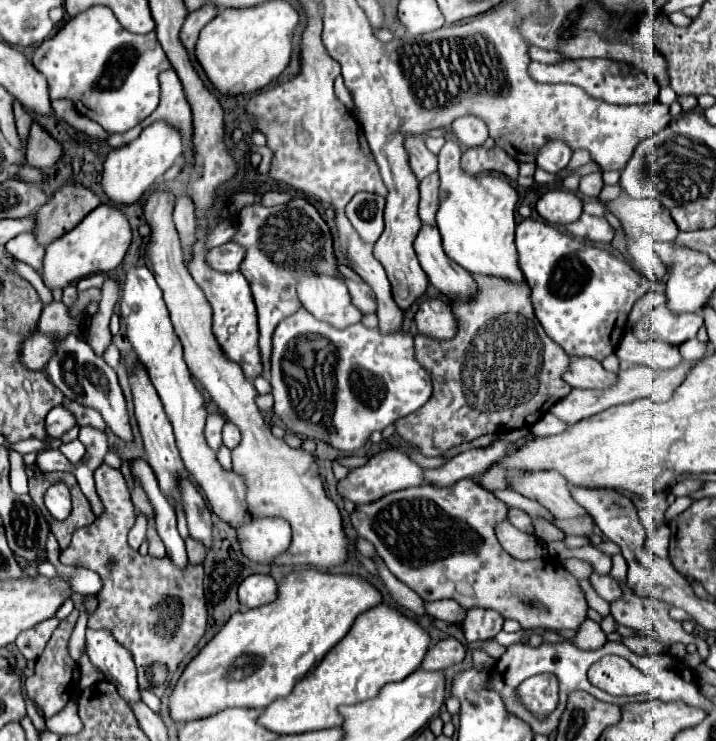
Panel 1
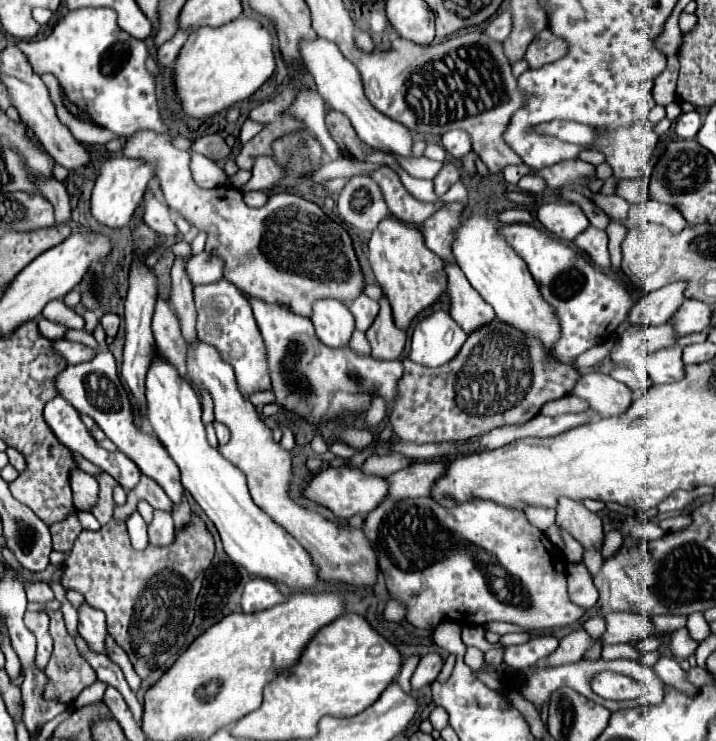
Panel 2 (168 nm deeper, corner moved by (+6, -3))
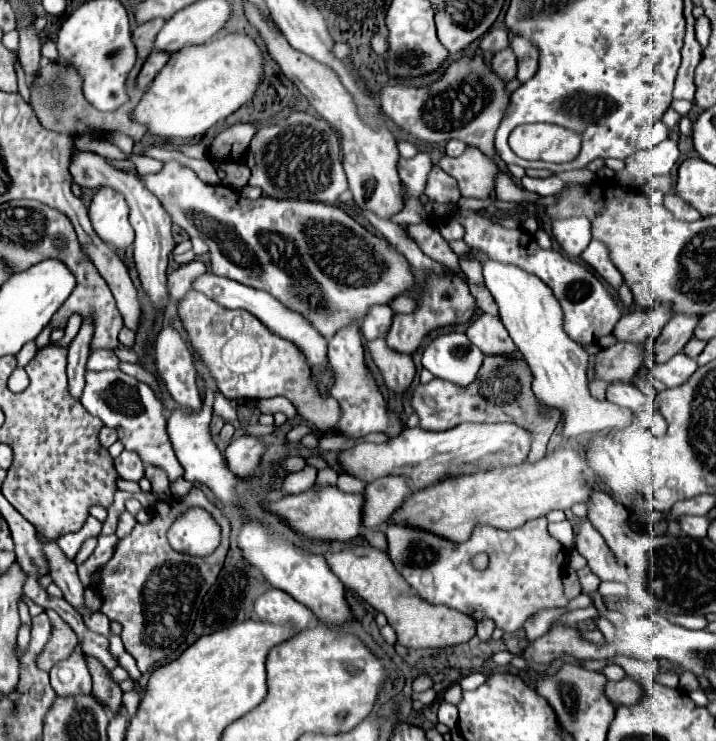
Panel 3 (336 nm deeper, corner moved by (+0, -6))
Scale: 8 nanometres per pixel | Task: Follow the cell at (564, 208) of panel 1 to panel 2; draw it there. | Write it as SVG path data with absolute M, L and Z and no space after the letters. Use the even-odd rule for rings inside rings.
M560 203L542 205L538 209L538 221L562 241L574 241L574 237L586 231L586 227L590 225L584 211L574 203L572 205L560 205Z

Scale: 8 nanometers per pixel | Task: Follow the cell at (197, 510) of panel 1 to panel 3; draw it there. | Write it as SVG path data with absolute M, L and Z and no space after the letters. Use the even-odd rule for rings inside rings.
M122 370L86 372L86 388L80 402L92 416L100 418L104 426L118 430L118 440L124 444L124 448L136 452L144 464L162 468L168 474L170 482L182 478L184 470L180 470L180 462L166 432L164 406L146 382L140 382L134 376L124 374Z

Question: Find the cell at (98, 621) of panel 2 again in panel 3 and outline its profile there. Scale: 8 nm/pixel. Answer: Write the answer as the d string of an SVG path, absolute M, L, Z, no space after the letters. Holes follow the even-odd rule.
M38 534L40 542L42 542L42 550L50 568L50 578L54 580L54 584L64 592L64 598L82 614L94 614L86 604L84 604L84 584L78 578L78 570L76 564L68 558L64 558L64 552L56 546L56 542L46 540L42 534Z

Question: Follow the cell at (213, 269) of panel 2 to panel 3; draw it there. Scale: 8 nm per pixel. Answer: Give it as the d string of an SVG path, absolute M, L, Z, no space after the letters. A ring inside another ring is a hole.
M192 260L192 262L176 268L172 274L168 274L170 298L174 298L174 300L184 298L184 294L188 294L192 290L192 282L196 278L204 276L204 272L208 272L208 266L202 260Z

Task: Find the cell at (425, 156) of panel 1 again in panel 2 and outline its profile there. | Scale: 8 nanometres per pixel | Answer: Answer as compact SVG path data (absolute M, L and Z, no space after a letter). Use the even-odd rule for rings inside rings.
M316 37L312 41L302 41L298 45L298 49L300 49L302 61L306 63L310 75L316 83L320 97L328 103L330 109L344 113L352 121L358 137L364 143L368 143L376 149L382 149L382 151L392 151L392 153L398 153L398 155L404 155L404 157L412 157L412 153L410 153L412 131L406 129L402 123L382 115L378 109L372 107L372 103L364 95L364 87L362 87L362 79L360 79L358 69L340 53L336 43Z

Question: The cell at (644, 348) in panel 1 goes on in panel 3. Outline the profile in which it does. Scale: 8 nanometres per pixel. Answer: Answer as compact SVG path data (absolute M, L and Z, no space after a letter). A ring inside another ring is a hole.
M680 352L680 354L674 354L674 358L670 358L668 362L652 366L650 370L668 388L676 388L676 386L682 386L684 382L688 382L688 378L696 372L696 368L698 368L696 360L692 360L690 356Z

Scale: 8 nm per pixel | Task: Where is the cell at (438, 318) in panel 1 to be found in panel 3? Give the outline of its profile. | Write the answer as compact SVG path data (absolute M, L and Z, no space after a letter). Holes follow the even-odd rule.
M448 332L434 338L422 352L422 366L436 378L468 386L482 364L484 354L470 346L466 334Z

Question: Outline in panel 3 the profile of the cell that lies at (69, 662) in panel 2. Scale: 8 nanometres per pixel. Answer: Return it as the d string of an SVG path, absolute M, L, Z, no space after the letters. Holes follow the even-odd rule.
M46 610L46 614L50 616L54 630L52 630L52 638L46 644L44 652L38 656L38 666L48 672L54 664L68 658L74 652L74 648L78 646L78 638L74 630L54 610Z

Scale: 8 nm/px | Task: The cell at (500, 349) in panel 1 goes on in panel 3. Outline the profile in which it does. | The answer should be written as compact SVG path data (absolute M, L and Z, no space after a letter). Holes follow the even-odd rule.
M492 354L492 356L484 356L476 382L468 386L456 386L448 380L434 378L428 384L418 384L412 390L410 406L414 414L418 414L420 418L420 428L432 430L432 432L450 430L462 422L476 422L476 424L514 422L534 434L532 462L536 462L546 454L548 440L560 422L560 412L552 406L544 406L544 402L540 402L532 394L532 380L534 380L534 374L522 354L516 354L516 356Z

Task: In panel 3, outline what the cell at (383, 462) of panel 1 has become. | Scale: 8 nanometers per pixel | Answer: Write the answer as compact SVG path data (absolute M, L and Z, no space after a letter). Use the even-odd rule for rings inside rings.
M314 484L306 492L288 494L286 498L270 504L268 510L284 516L292 528L306 534L308 538L346 542L346 540L352 540L360 534L364 496L342 492L338 486L318 486L318 484Z

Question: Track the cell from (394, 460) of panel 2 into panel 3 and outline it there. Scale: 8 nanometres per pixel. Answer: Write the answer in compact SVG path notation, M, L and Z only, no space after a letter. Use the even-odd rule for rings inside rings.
M340 474L336 486L340 490L344 490L344 492L358 492L360 494L366 488L366 482L360 480L360 478L356 478L356 476L350 476L350 474Z

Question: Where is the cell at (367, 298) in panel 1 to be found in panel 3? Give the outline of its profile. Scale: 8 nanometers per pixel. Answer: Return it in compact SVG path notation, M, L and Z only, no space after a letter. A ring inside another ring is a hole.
M382 304L382 306L372 306L368 310L368 314L364 316L364 320L360 322L360 328L362 328L362 334L366 340L374 340L374 338L384 338L390 330L390 324L392 324L392 316L394 312Z

